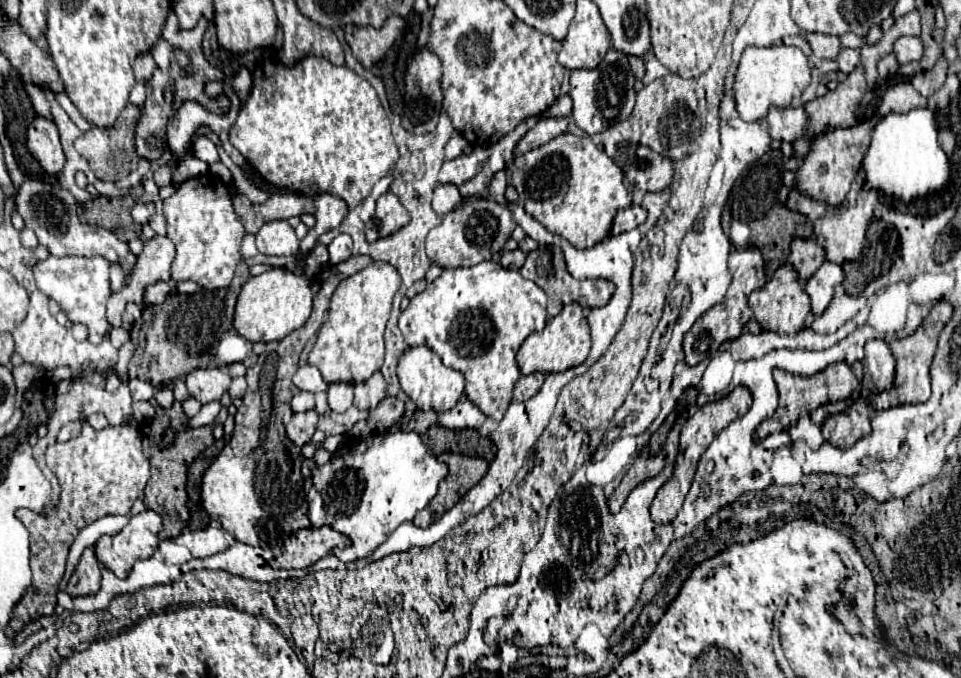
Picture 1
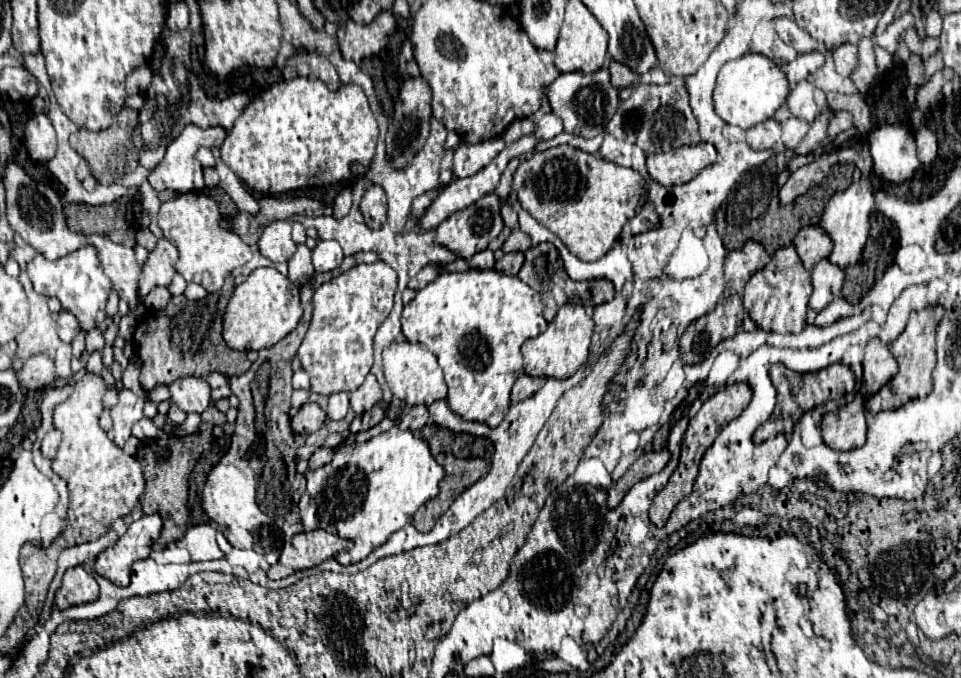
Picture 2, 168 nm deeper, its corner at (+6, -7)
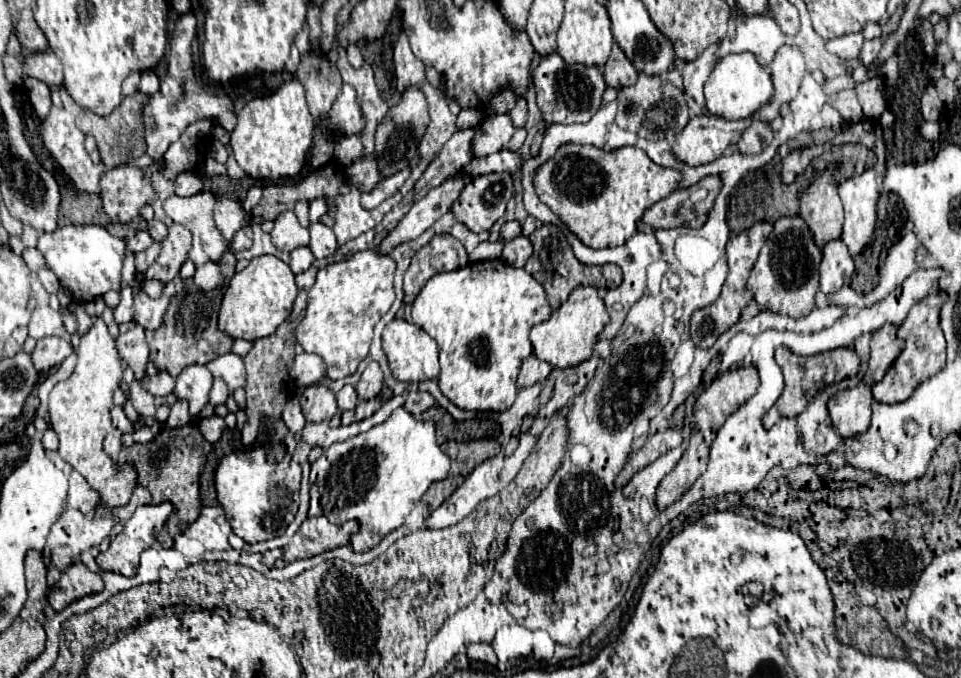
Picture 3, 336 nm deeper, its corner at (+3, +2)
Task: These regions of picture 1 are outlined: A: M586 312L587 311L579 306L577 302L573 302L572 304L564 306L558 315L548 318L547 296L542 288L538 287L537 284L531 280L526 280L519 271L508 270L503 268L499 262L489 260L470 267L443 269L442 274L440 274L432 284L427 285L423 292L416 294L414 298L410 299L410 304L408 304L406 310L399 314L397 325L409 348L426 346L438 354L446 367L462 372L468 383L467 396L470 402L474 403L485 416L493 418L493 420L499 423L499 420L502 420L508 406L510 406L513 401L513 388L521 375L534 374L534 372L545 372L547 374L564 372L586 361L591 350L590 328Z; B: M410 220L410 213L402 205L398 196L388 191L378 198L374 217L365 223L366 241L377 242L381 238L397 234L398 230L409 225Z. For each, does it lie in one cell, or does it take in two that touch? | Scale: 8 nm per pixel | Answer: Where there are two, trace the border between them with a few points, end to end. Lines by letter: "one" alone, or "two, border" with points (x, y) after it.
A: two, border (548, 318), (544, 327), (534, 331), (515, 353), (514, 360), (520, 375)
B: one

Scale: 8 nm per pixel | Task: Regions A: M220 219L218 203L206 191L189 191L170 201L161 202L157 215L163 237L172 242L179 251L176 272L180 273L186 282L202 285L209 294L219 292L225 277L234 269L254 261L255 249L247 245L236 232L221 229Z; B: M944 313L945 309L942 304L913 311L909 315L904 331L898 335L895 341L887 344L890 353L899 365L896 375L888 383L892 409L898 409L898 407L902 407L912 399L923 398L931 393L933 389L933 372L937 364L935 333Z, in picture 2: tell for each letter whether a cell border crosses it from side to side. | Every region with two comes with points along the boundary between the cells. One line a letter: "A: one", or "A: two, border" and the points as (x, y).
A: one
B: one

